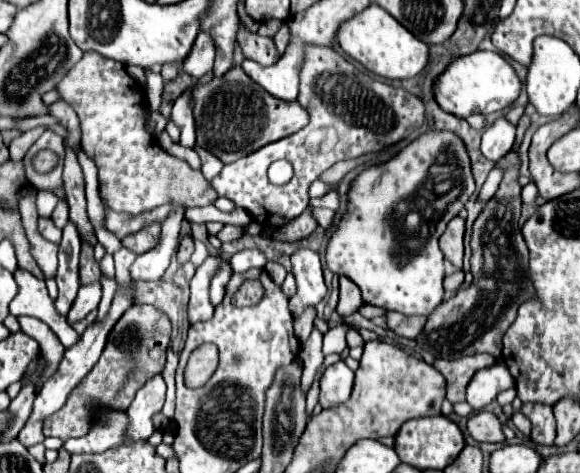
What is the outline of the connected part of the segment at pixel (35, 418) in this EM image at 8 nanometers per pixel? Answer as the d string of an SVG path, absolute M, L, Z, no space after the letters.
M126 287L123 291L115 293L113 303L111 303L111 307L109 307L109 313L107 313L101 321L95 319L93 323L89 323L87 329L83 331L83 335L79 337L79 341L77 341L75 345L71 345L69 349L65 349L65 355L63 355L63 359L61 359L57 371L55 371L55 373L53 373L53 375L43 383L41 391L39 391L37 397L35 397L33 413L31 413L29 421L25 423L25 427L21 429L21 433L17 435L17 439L21 441L21 445L31 447L31 445L37 445L37 443L41 443L41 441L45 439L43 433L41 433L43 419L45 419L47 415L51 415L53 411L59 411L59 409L65 405L69 393L71 393L71 391L81 383L81 379L83 379L83 377L91 371L91 367L97 363L97 359L99 359L99 355L101 355L101 351L103 351L103 347L105 347L107 333L111 331L111 327L117 323L117 319L119 319L119 317L121 317L121 315L123 315L131 305L133 305L133 293L131 293L131 287Z

